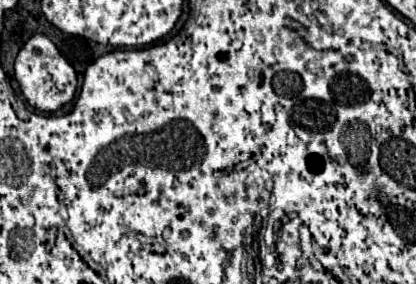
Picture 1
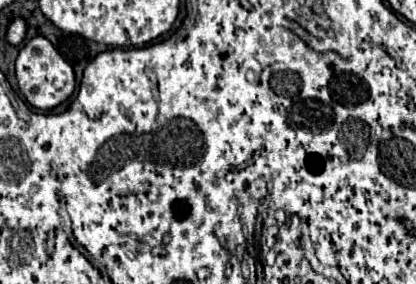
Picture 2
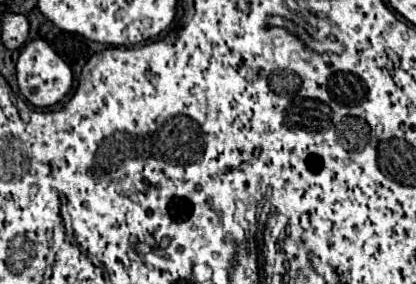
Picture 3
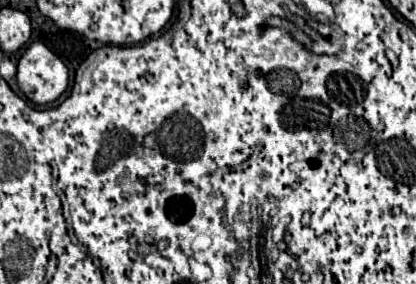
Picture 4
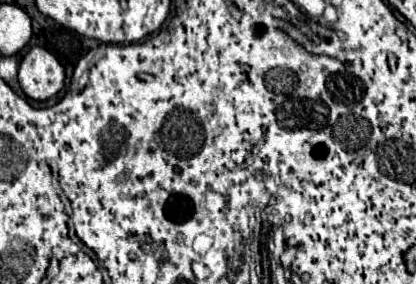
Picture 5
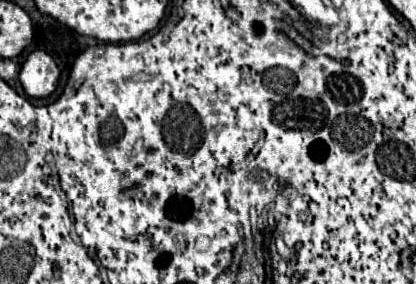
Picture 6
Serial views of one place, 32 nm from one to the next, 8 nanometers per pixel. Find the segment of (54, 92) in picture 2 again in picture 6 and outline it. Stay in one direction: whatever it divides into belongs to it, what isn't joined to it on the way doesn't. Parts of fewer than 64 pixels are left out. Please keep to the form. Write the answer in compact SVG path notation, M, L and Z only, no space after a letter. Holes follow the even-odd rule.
M44 50L32 52L20 70L20 82L26 94L34 98L44 98L52 94L58 84L58 78L60 78L60 68Z

